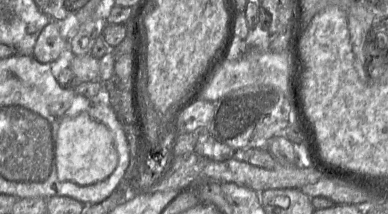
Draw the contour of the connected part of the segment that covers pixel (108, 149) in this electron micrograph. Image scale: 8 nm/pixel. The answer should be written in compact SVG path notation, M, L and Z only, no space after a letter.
M87 112L74 117L64 117L56 136L56 166L60 181L90 185L108 178L115 170L118 153L110 131L94 120Z

